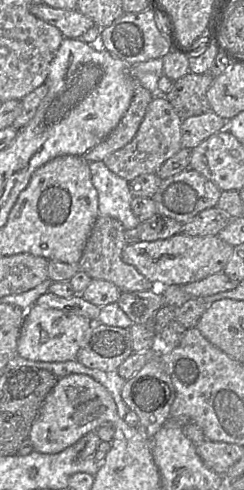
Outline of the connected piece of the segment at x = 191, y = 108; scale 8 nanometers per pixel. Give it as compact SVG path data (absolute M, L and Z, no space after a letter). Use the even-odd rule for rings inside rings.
M189 72L174 81L165 97L182 120L211 110L207 90L214 78L209 73Z

